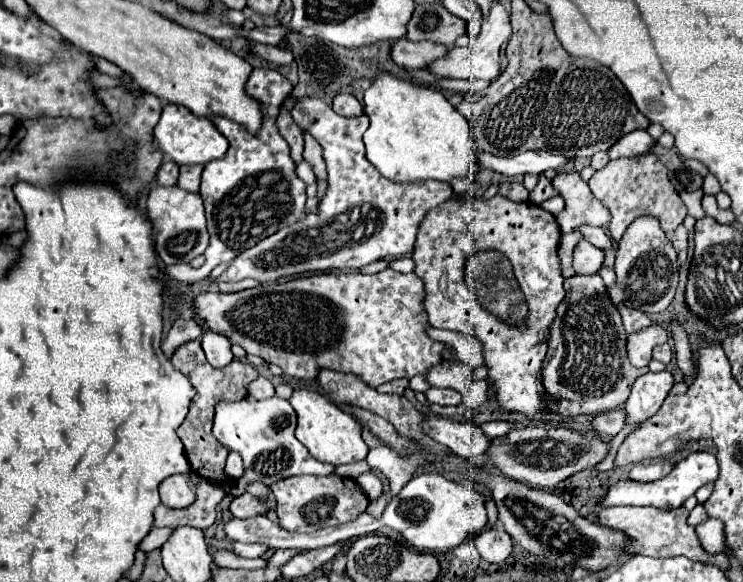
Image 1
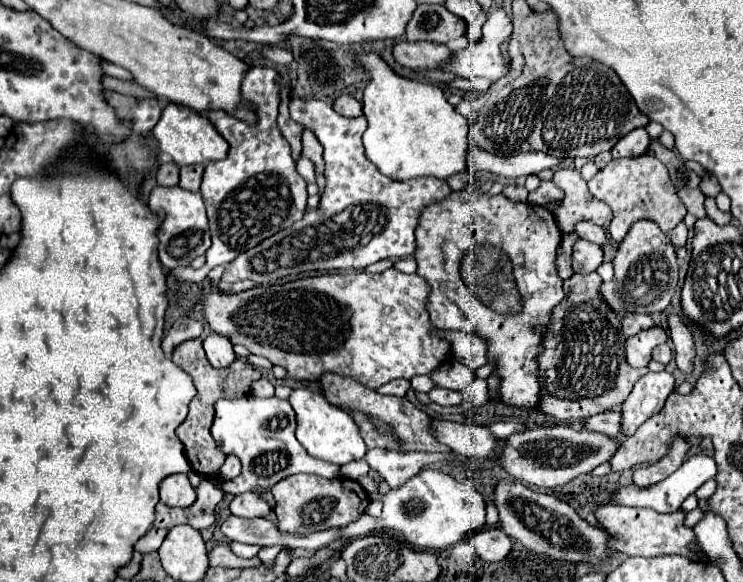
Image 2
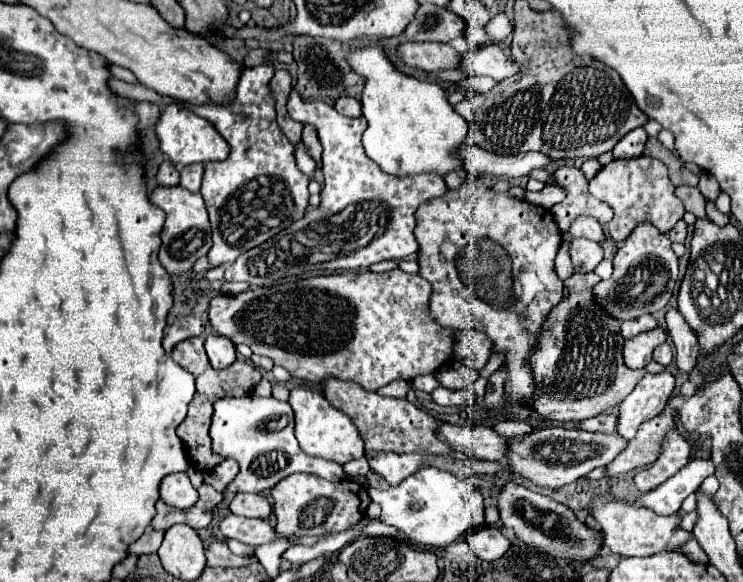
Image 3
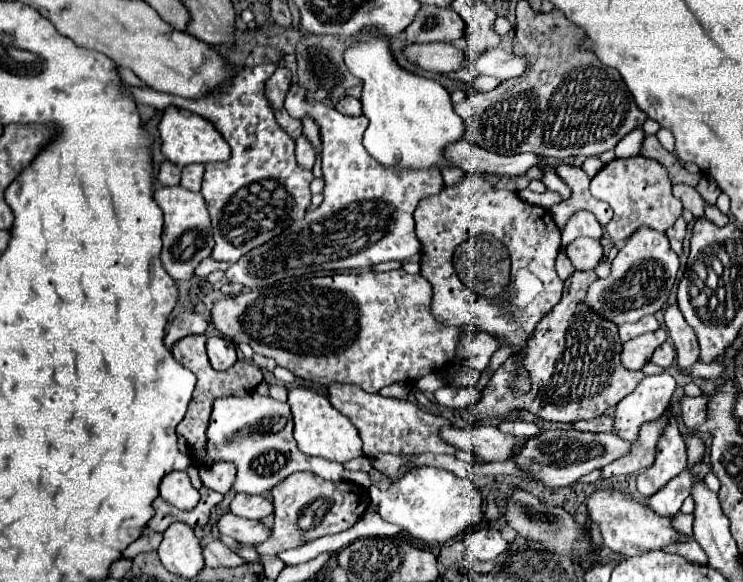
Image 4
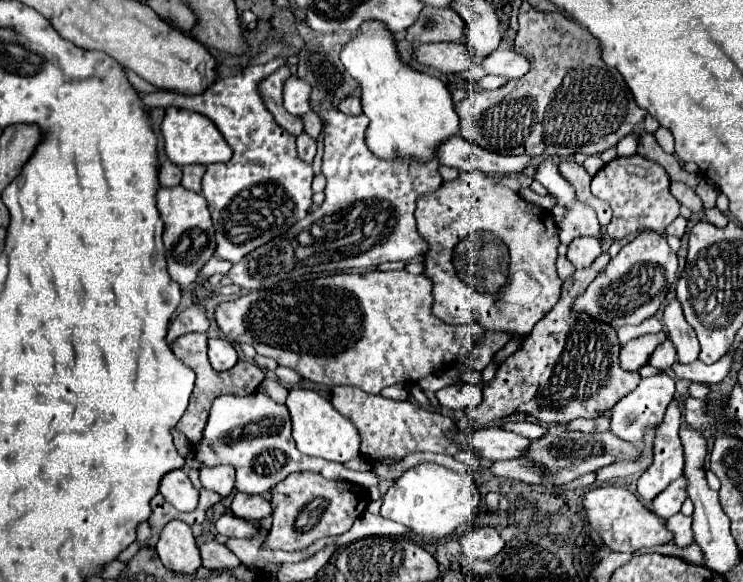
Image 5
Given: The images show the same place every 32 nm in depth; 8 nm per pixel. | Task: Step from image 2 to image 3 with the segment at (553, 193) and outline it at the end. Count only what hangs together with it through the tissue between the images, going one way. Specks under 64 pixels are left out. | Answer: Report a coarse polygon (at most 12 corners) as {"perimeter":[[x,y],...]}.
{"perimeter":[[545,183],[538,193],[525,193],[525,200],[550,209],[562,202],[566,194]]}

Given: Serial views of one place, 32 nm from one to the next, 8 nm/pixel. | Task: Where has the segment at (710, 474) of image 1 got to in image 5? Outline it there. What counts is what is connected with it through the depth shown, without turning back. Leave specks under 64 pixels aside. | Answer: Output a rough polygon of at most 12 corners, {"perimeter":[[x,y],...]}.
{"perimeter":[[684,476],[654,500],[654,512],[668,520],[688,498]]}

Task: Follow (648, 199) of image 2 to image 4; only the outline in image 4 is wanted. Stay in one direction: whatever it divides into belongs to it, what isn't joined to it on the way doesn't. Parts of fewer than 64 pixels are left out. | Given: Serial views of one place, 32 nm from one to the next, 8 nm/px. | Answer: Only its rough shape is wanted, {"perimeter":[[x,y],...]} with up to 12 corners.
{"perimeter":[[644,156],[612,160],[592,178],[608,202],[606,232],[666,232],[682,216],[666,168]]}

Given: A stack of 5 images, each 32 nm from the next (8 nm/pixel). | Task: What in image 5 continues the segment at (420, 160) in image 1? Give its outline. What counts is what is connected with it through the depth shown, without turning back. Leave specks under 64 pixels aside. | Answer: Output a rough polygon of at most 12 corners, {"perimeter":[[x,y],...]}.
{"perimeter":[[364,22],[340,62],[376,156],[434,160],[458,134],[446,84]]}

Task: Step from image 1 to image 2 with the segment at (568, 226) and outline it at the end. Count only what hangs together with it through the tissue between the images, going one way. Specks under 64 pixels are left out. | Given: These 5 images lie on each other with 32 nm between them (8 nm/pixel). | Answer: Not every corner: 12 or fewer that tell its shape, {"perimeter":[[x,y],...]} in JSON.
{"perimeter":[[574,168],[554,172],[564,190],[554,210],[568,234],[580,220],[606,226],[612,210],[596,200]]}

